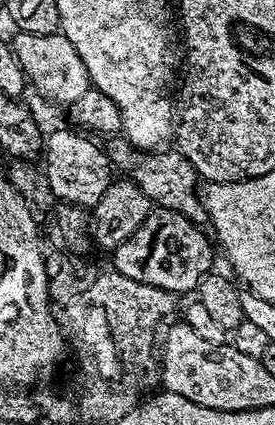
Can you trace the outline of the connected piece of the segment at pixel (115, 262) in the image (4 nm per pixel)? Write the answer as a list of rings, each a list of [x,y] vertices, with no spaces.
[[[153,209],[134,234],[111,252],[111,266],[122,277],[130,277],[130,281],[142,281],[142,285],[171,291],[177,297],[183,296],[183,291],[195,292],[200,280],[209,274],[208,266],[212,263],[212,247],[200,230],[176,211]]]

